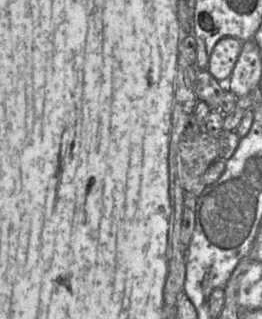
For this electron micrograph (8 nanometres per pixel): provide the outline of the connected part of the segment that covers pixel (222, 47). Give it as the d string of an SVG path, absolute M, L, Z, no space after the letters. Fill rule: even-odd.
M221 38L211 53L207 71L219 82L229 79L239 57L243 42L233 38Z

